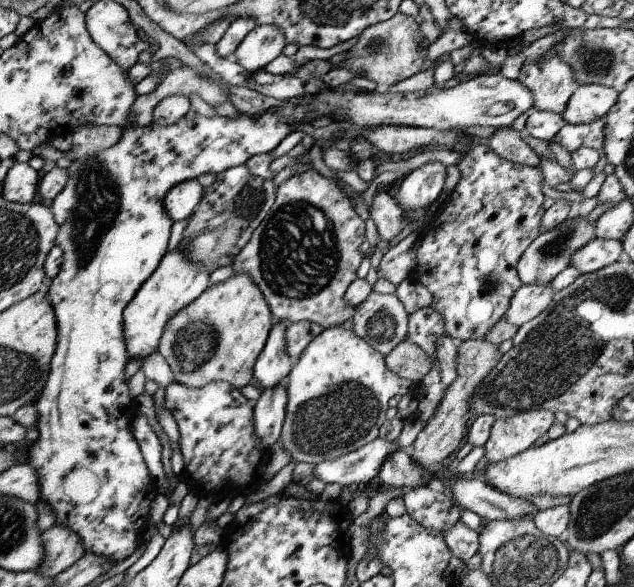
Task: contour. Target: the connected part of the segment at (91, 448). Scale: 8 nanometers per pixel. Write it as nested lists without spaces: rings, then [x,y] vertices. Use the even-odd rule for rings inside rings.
[[[500,73],[475,75],[448,89],[432,86],[418,91],[384,93],[384,89],[367,86],[368,92],[365,89],[339,92],[327,88],[310,96],[304,95],[297,101],[285,101],[284,105],[268,108],[257,117],[241,112],[231,119],[195,113],[191,119],[183,116],[171,125],[160,126],[150,122],[149,125],[131,126],[122,129],[113,145],[77,156],[66,168],[66,184],[50,206],[58,227],[54,245],[63,252],[59,270],[46,290],[54,313],[56,346],[48,365],[45,385],[33,403],[37,412],[35,428],[38,436],[28,449],[27,462],[37,475],[38,500],[50,507],[55,525],[77,534],[85,554],[104,558],[111,564],[125,561],[146,529],[150,520],[149,503],[158,493],[130,428],[134,399],[123,379],[128,357],[122,334],[122,311],[166,253],[169,229],[173,223],[168,213],[161,209],[166,193],[181,182],[195,180],[205,174],[217,175],[245,163],[255,154],[269,154],[281,139],[295,130],[295,123],[309,124],[311,117],[327,115],[336,123],[351,123],[361,128],[407,126],[454,130],[470,125],[504,128],[510,127],[518,115],[532,106],[530,90]]]

